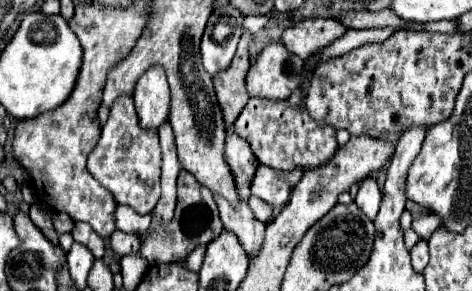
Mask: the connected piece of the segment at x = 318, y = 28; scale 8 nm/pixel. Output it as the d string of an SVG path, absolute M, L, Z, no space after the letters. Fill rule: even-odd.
M306 18L288 26L282 34L282 44L288 52L306 60L312 52L338 40L346 28L334 18Z

